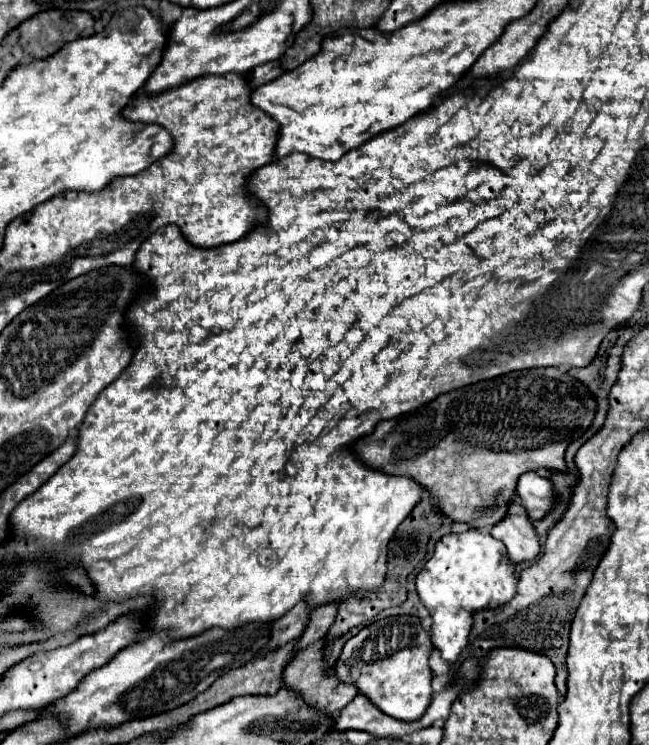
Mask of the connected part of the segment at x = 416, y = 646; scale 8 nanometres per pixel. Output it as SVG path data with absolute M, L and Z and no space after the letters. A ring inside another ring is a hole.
M390 616L362 628L346 642L336 662L336 674L340 674L340 682L356 682L356 688L360 688L368 698L372 698L372 702L384 714L404 722L412 722L422 718L422 714L432 702L432 670L428 664L432 650L434 646L430 642L430 634L422 628L418 616Z

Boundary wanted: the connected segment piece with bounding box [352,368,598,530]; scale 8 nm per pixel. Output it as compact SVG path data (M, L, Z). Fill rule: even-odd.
M530 368L448 392L406 416L382 420L370 436L354 442L352 450L360 460L364 460L364 464L376 470L386 474L404 474L420 482L450 520L466 522L472 528L484 530L506 518L508 506L516 496L518 478L524 472L542 468L568 472L564 452L574 438L580 438L592 426L596 408L596 398L588 386L566 370Z

